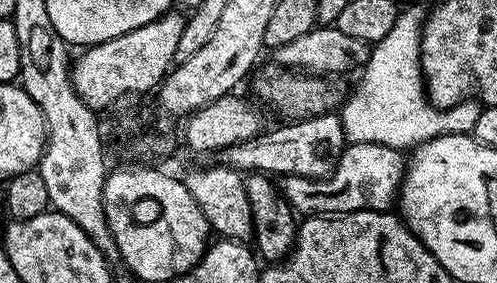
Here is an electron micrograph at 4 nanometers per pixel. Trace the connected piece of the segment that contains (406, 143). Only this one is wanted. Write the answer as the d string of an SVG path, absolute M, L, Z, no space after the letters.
M398 27L387 31L387 35L383 35L383 39L372 46L369 61L360 70L360 73L361 82L357 85L357 91L349 99L347 97L339 109L341 125L345 128L350 142L379 143L392 149L409 151L423 144L424 141L430 141L443 135L472 134L476 120L479 119L481 109L473 102L473 99L466 99L461 104L453 106L452 109L444 111L430 105L425 91L425 82L421 76L420 28Z

